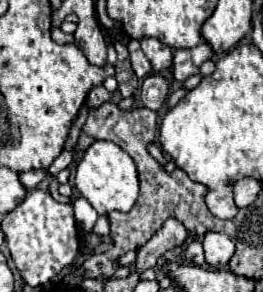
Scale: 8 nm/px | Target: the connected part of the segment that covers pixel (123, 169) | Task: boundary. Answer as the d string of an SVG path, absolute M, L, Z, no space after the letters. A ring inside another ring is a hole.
M94 141L86 149L84 157L76 167L74 187L82 197L90 201L90 205L98 211L98 215L108 215L110 211L128 213L140 197L140 181L134 161L126 151L122 151L118 145L110 141Z

